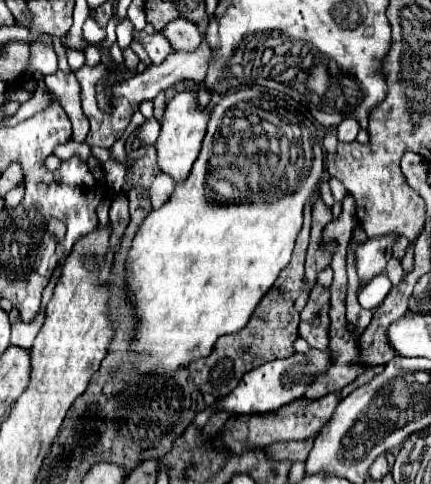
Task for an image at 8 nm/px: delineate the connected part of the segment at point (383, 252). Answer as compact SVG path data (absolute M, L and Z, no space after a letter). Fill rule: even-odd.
M376 236L374 240L356 248L356 268L362 282L370 282L370 276L384 272L388 260L392 258L392 246L398 236Z

